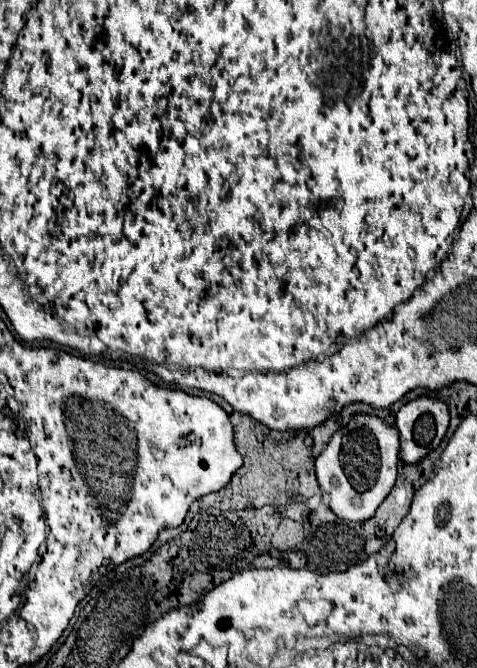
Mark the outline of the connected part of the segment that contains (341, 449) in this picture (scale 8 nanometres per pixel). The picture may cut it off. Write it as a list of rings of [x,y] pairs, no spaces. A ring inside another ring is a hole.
[[[354,414],[346,426],[334,432],[326,450],[316,458],[316,478],[328,494],[332,512],[350,522],[364,522],[390,494],[400,462],[400,438],[396,426],[372,414]]]

